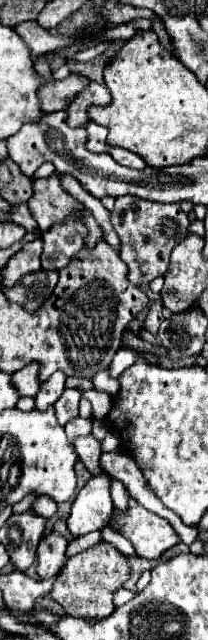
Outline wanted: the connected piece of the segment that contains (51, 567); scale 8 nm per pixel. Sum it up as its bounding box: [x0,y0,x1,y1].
[37,533,67,579]

